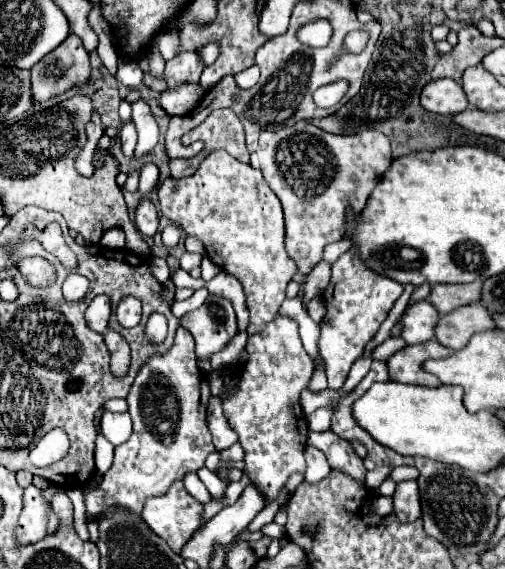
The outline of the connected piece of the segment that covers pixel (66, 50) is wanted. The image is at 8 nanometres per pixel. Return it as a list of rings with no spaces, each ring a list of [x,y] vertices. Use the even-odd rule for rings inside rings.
[[[70,33],[68,39],[52,53],[48,53],[40,63],[36,63],[30,69],[30,73],[32,73],[32,101],[42,103],[70,91],[72,87],[84,87],[86,83],[90,83],[90,57],[80,39]]]

